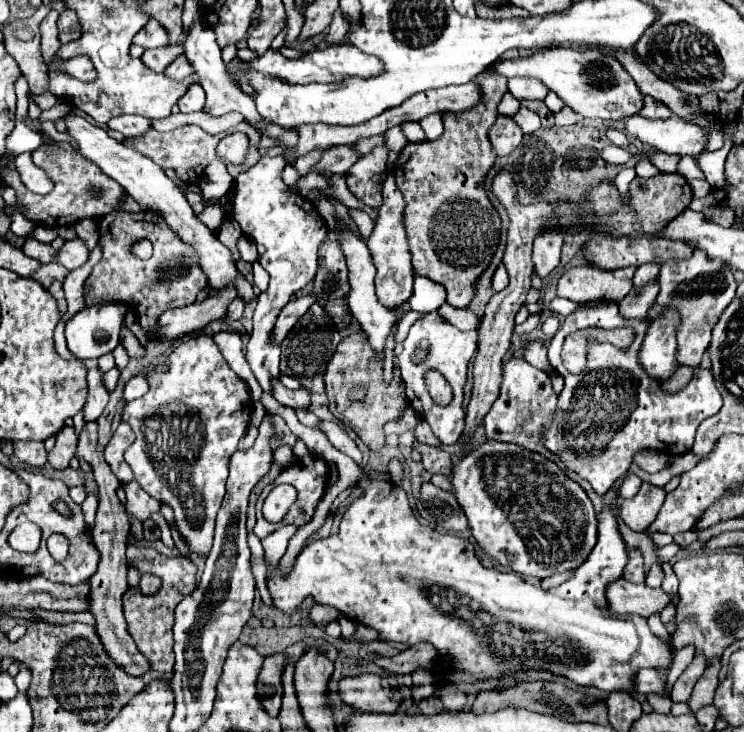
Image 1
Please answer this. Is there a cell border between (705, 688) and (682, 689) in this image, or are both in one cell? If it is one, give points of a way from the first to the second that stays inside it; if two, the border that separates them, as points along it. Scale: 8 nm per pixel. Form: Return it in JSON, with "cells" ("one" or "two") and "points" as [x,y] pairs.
{"cells":"two","points":[[687,703],[687,700],[691,698],[691,694],[693,694],[693,688],[695,688],[697,680],[703,676],[708,664]]}

